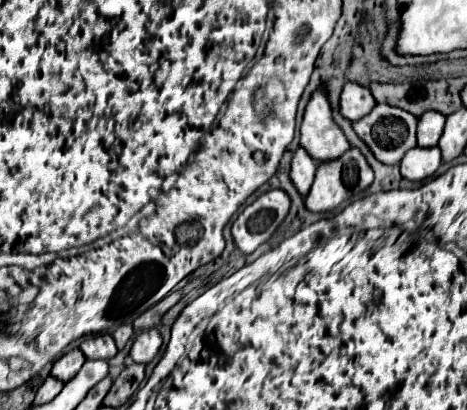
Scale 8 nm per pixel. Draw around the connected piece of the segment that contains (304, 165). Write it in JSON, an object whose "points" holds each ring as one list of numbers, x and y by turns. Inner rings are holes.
{"points":[[298,148,294,158,292,158,292,170,290,170,290,180,294,182,296,190,306,196,310,192,312,180,316,174,316,162,302,150]]}

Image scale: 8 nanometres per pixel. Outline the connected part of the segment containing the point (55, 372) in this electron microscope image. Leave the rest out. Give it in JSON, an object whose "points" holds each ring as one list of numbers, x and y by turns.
{"points":[[74,348,74,350,66,352,62,358,58,358,58,360,54,362,54,366,52,366,52,376,58,378,58,380,62,380,62,382,68,382,70,378,74,378,74,376,78,374,78,370,82,368,84,362,86,362,84,354,82,354,78,348]]}

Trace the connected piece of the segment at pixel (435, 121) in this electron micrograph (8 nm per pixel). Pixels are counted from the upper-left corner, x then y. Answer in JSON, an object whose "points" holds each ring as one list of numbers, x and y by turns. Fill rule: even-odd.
{"points":[[426,112,418,120,418,146,422,148,432,148,438,144,442,130,444,130,444,120,446,116,438,112]]}

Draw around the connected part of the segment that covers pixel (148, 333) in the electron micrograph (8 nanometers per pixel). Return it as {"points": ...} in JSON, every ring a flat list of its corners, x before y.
{"points":[[150,328,150,330,144,330,142,334,138,334,134,338,134,344,130,348,130,358,134,362,142,362,142,364,148,364,154,360,154,356,158,354,160,350,160,344,162,344,162,336,156,328]]}

